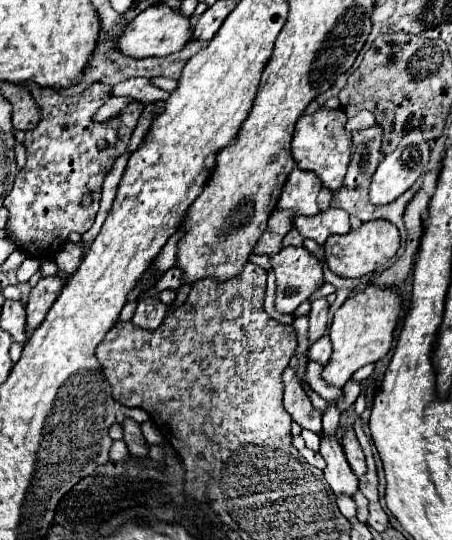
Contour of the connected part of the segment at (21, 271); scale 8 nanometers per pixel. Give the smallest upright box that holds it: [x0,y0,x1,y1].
[18,258,40,282]

